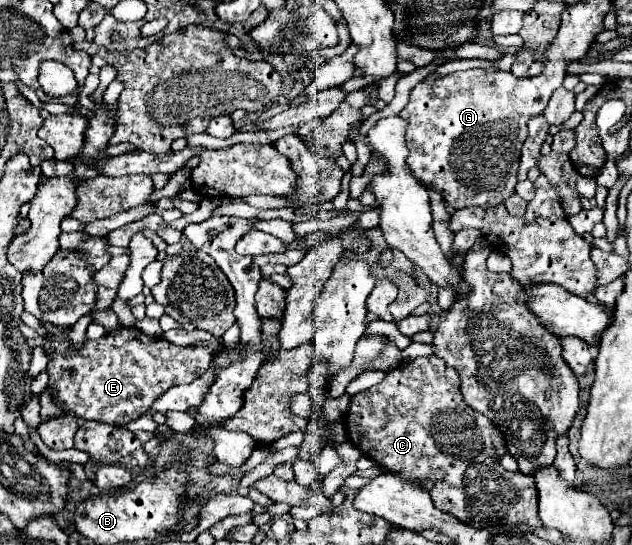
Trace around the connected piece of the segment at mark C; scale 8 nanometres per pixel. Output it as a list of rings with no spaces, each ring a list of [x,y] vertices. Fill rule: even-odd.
[[[424,356],[424,358],[416,358],[416,360],[412,360],[412,362],[402,362],[398,368],[386,372],[386,378],[384,378],[380,384],[372,386],[372,388],[368,388],[368,390],[362,390],[360,394],[354,394],[354,396],[350,398],[350,408],[348,408],[348,414],[346,414],[346,428],[348,428],[348,438],[350,438],[350,442],[352,442],[356,448],[360,448],[360,452],[362,452],[364,456],[372,458],[372,460],[374,460],[378,466],[382,466],[388,474],[398,474],[398,476],[402,476],[402,478],[406,478],[406,480],[412,478],[420,488],[424,488],[426,492],[430,492],[432,502],[434,502],[434,506],[436,506],[438,510],[442,510],[442,512],[446,512],[446,514],[462,520],[462,524],[470,524],[472,528],[490,528],[490,526],[494,526],[494,524],[504,524],[504,522],[506,522],[506,524],[512,524],[512,526],[528,526],[528,528],[542,528],[542,526],[544,526],[542,520],[538,518],[538,490],[536,490],[534,478],[532,478],[532,476],[526,476],[526,474],[522,474],[522,472],[506,472],[506,470],[498,464],[500,454],[506,452],[506,444],[504,444],[502,434],[498,432],[498,428],[496,428],[490,420],[486,420],[486,416],[474,412],[474,410],[462,400],[462,394],[460,394],[460,378],[458,378],[456,370],[454,370],[454,368],[446,368],[444,360],[438,360],[436,356]],[[432,468],[442,468],[442,470],[446,472],[444,482],[434,484],[434,486],[428,486],[426,480],[428,480],[428,472],[430,472]]]

